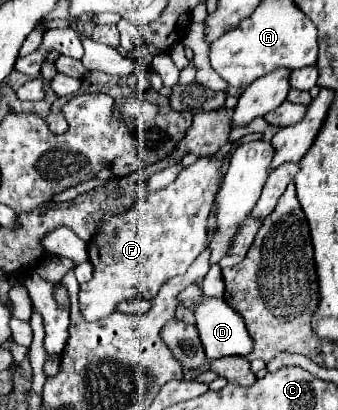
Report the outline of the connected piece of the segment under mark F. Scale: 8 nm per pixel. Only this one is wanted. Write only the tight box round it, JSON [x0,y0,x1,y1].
[79,154,231,322]

